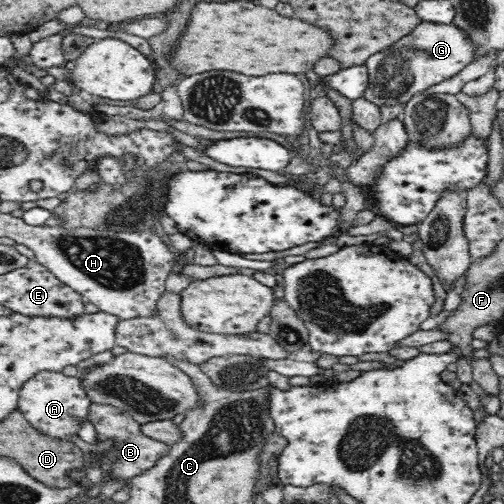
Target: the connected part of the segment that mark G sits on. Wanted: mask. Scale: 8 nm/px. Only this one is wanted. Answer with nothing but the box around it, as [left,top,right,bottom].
[363,21,478,107]

